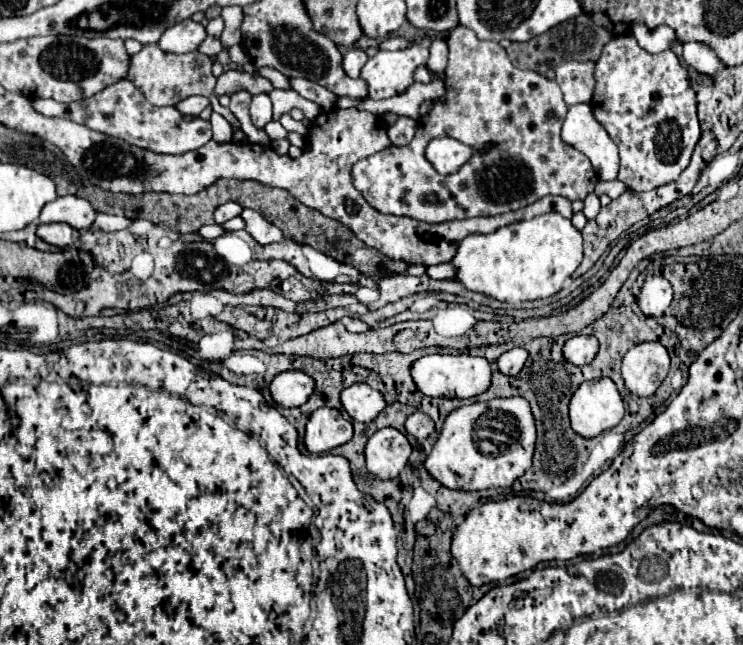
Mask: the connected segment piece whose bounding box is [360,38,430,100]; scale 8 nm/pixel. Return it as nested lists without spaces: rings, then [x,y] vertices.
[[[430,38],[414,42],[412,48],[398,52],[378,52],[366,62],[360,78],[368,84],[368,98],[382,100],[402,94],[414,82],[414,70],[426,66]]]

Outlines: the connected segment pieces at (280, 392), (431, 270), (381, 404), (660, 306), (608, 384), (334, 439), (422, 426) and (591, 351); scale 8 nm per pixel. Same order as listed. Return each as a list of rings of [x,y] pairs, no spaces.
[[[298,370],[282,372],[270,384],[272,398],[284,408],[302,406],[304,402],[308,402],[314,388],[316,388],[314,378],[304,372],[298,372]]]
[[[438,264],[438,266],[428,266],[426,274],[434,280],[446,280],[446,278],[454,278],[456,270],[450,264]]]
[[[354,384],[342,390],[342,406],[354,420],[368,424],[386,408],[386,400],[368,384]]]
[[[648,276],[640,294],[638,308],[646,316],[662,316],[672,302],[672,286],[662,276]]]
[[[610,378],[584,382],[570,400],[572,430],[584,438],[594,438],[620,424],[624,402]]]
[[[318,408],[306,424],[304,444],[310,454],[324,454],[352,438],[352,424],[334,408]]]
[[[414,412],[412,416],[408,416],[406,420],[406,432],[412,434],[414,438],[422,440],[422,438],[428,438],[432,432],[434,432],[434,422],[428,414],[424,412]]]
[[[572,336],[564,344],[564,358],[576,366],[590,364],[598,354],[598,340],[594,336]]]

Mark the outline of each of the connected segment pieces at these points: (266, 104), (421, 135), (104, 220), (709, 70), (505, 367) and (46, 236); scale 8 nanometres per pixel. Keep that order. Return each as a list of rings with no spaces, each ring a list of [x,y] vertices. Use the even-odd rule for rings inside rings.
[[[258,94],[252,98],[252,106],[250,106],[250,116],[256,128],[264,128],[270,120],[272,120],[272,102],[268,98],[268,94]]]
[[[456,26],[448,38],[448,66],[446,74],[446,94],[440,100],[434,100],[428,116],[422,116],[418,122],[416,136],[406,146],[390,146],[380,150],[352,168],[352,178],[356,190],[362,192],[366,202],[382,214],[408,216],[420,222],[448,222],[474,216],[496,216],[510,210],[524,208],[544,196],[564,196],[570,202],[584,200],[598,182],[598,176],[590,160],[568,146],[560,138],[560,126],[568,112],[568,104],[562,98],[560,86],[554,80],[544,78],[532,70],[518,70],[506,56],[506,50],[498,42],[478,40],[476,34],[464,26]],[[450,136],[468,146],[482,150],[486,144],[494,144],[490,152],[472,156],[456,174],[440,176],[430,162],[424,158],[424,148],[432,138]]]
[[[98,214],[94,226],[104,230],[104,232],[114,232],[114,230],[124,230],[132,224],[130,218],[126,216],[114,216],[114,214]]]
[[[688,42],[684,44],[684,54],[682,54],[684,62],[688,66],[692,66],[696,72],[700,74],[706,74],[706,76],[714,76],[722,64],[718,60],[718,56],[706,46],[706,44],[700,44],[700,42]]]
[[[512,348],[508,350],[506,354],[502,354],[498,358],[498,370],[502,374],[508,374],[508,376],[518,376],[518,372],[524,368],[524,362],[528,358],[528,352],[524,348]]]
[[[38,224],[36,236],[52,246],[66,248],[80,238],[80,232],[68,224]]]

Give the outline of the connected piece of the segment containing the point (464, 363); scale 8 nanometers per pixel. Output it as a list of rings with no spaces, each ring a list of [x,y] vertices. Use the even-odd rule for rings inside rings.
[[[456,354],[456,356],[424,356],[412,364],[412,378],[420,392],[430,398],[474,398],[490,388],[490,362],[482,356],[470,354]]]

